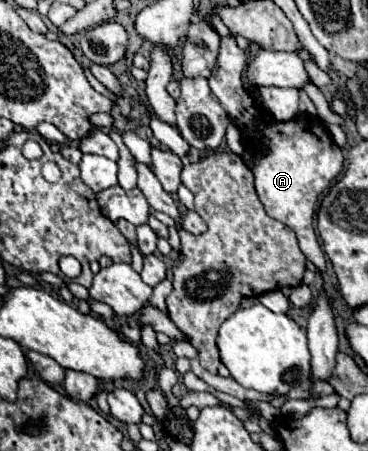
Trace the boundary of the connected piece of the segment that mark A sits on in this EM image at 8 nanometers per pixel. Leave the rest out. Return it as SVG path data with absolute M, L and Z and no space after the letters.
M224 36L220 44L218 70L208 78L214 96L220 100L230 122L242 132L246 140L246 150L254 154L254 160L248 162L248 168L254 174L254 188L266 210L266 214L282 224L290 226L300 242L302 252L318 266L326 270L324 252L314 234L314 206L318 194L324 192L330 182L342 172L344 154L334 144L324 122L318 116L298 116L288 122L278 122L266 114L264 106L244 88L242 72L248 66L250 56L236 44L234 36Z

